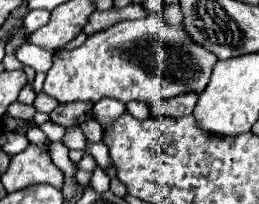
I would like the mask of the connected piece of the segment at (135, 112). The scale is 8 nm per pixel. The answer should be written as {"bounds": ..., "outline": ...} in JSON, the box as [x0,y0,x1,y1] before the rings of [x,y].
{"bounds":[127,102,151,120],"outline":[[[129,102],[129,104],[127,104],[127,112],[129,112],[133,118],[139,118],[139,120],[145,120],[145,118],[151,114],[149,106],[143,104],[143,102]]]}

